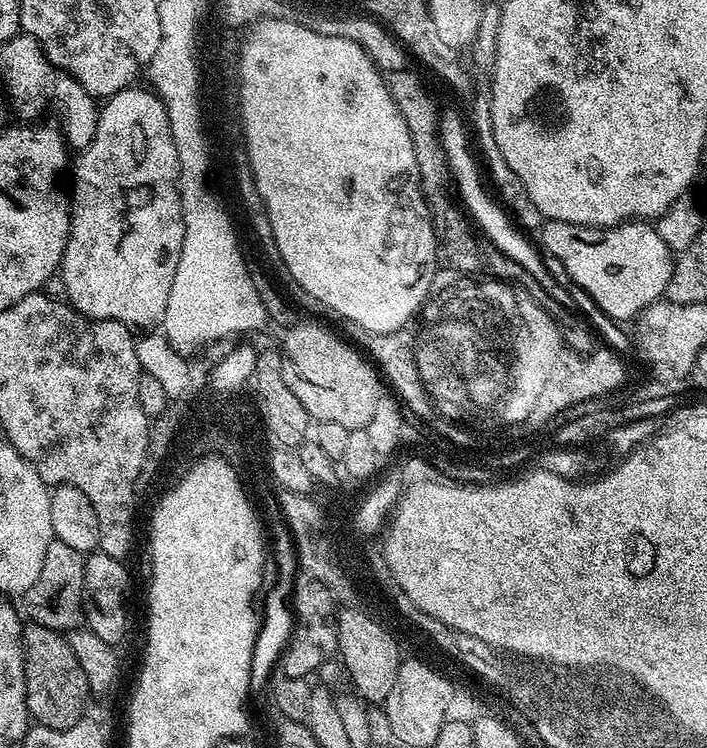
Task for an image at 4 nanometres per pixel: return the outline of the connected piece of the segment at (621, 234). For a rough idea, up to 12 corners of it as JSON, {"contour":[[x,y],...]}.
{"contour":[[544,220],[539,247],[612,320],[667,293],[651,223]]}

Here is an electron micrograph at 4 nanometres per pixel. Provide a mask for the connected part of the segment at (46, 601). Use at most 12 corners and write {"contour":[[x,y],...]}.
{"contour":[[55,538],[22,597],[33,624],[84,620],[85,553]]}

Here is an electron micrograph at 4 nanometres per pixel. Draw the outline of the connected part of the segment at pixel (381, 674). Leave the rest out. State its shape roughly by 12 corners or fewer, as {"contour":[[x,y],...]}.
{"contour":[[358,606],[335,613],[355,695],[383,705],[402,653]]}

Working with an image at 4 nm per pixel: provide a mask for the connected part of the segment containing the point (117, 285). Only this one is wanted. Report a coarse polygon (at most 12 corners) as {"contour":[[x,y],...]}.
{"contour":[[147,87],[103,101],[71,165],[63,295],[152,330],[184,223]]}

